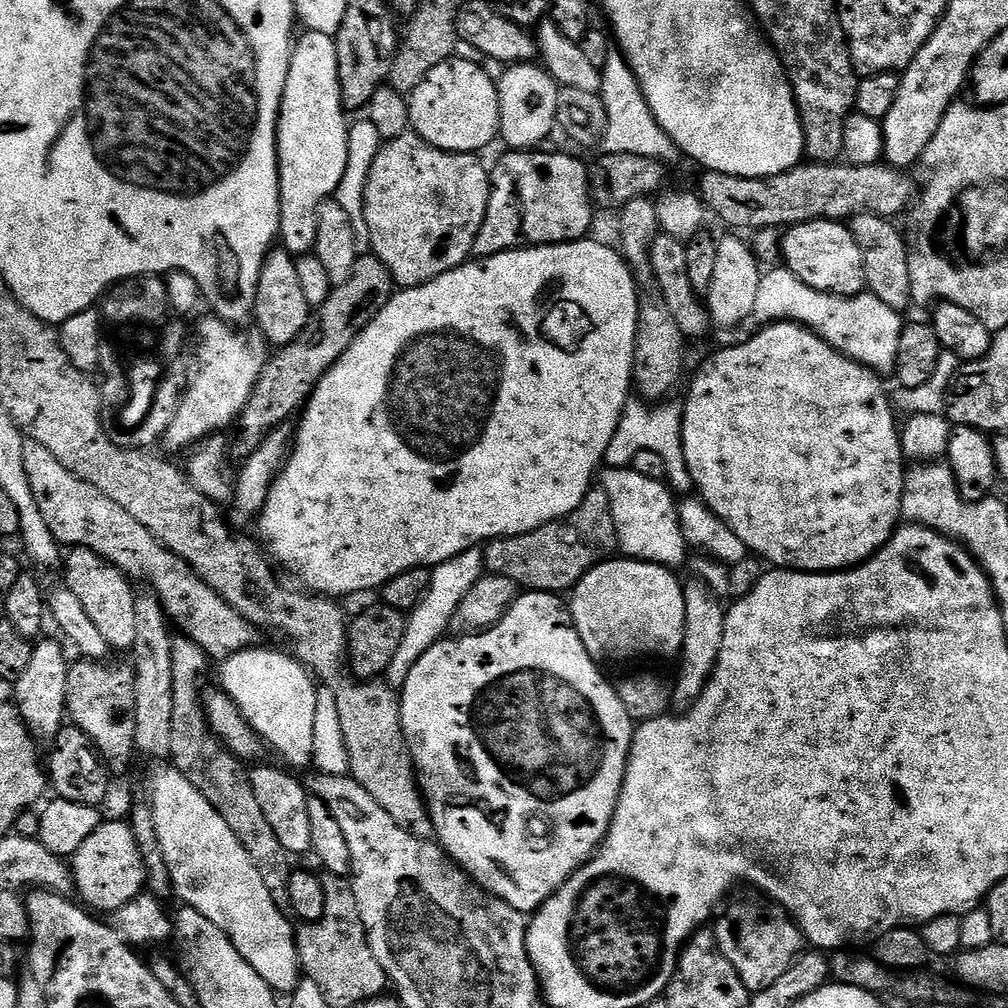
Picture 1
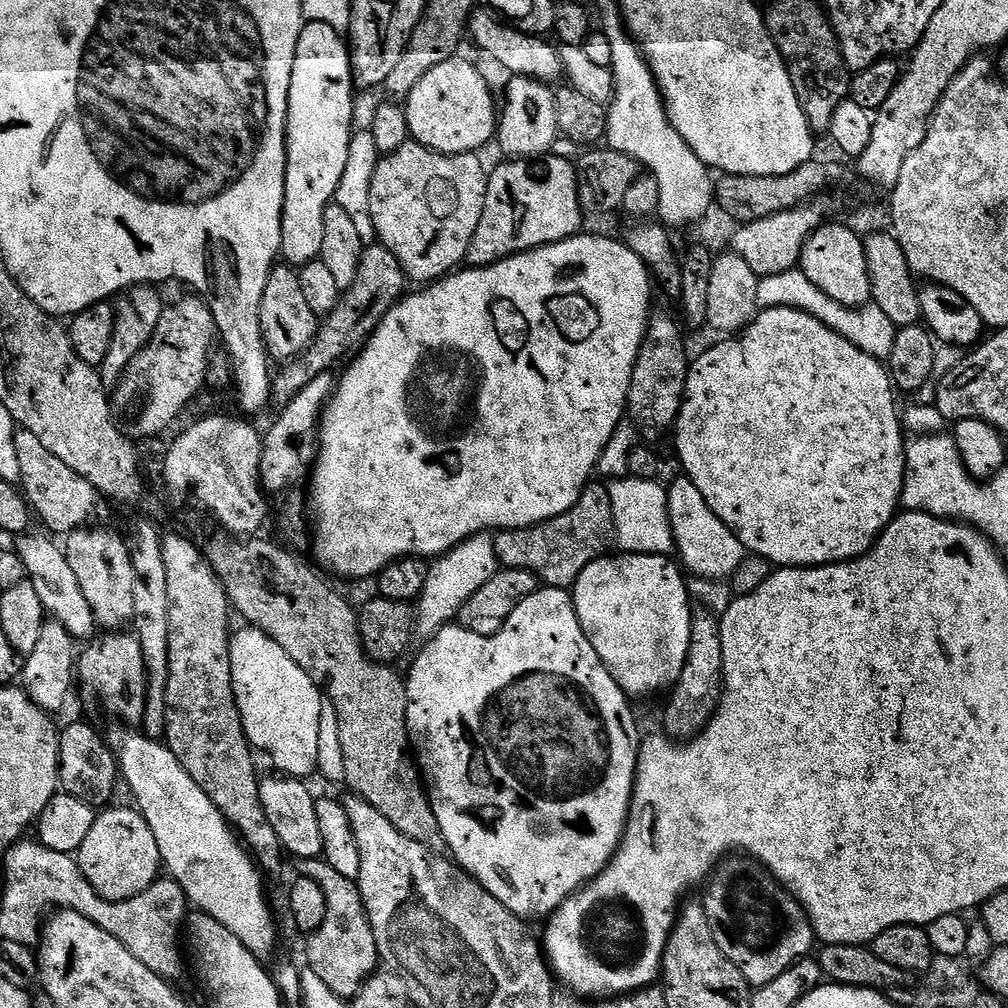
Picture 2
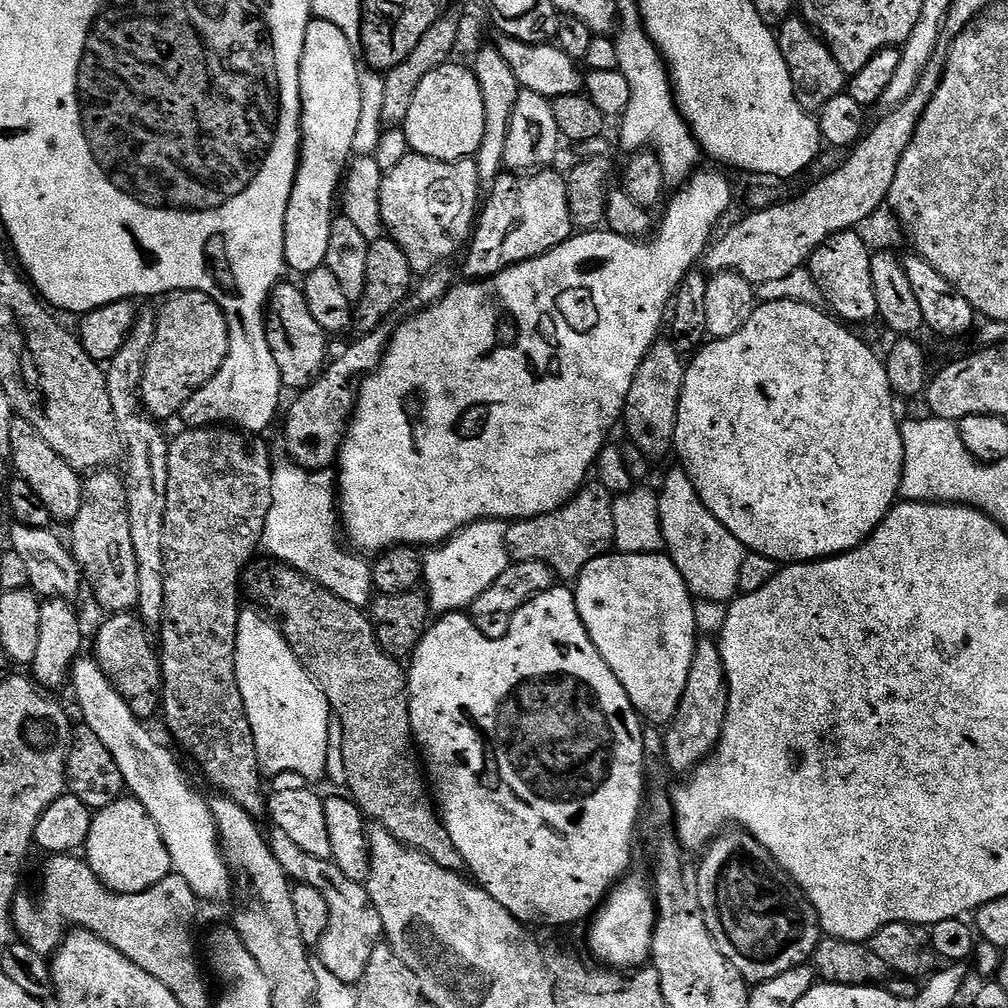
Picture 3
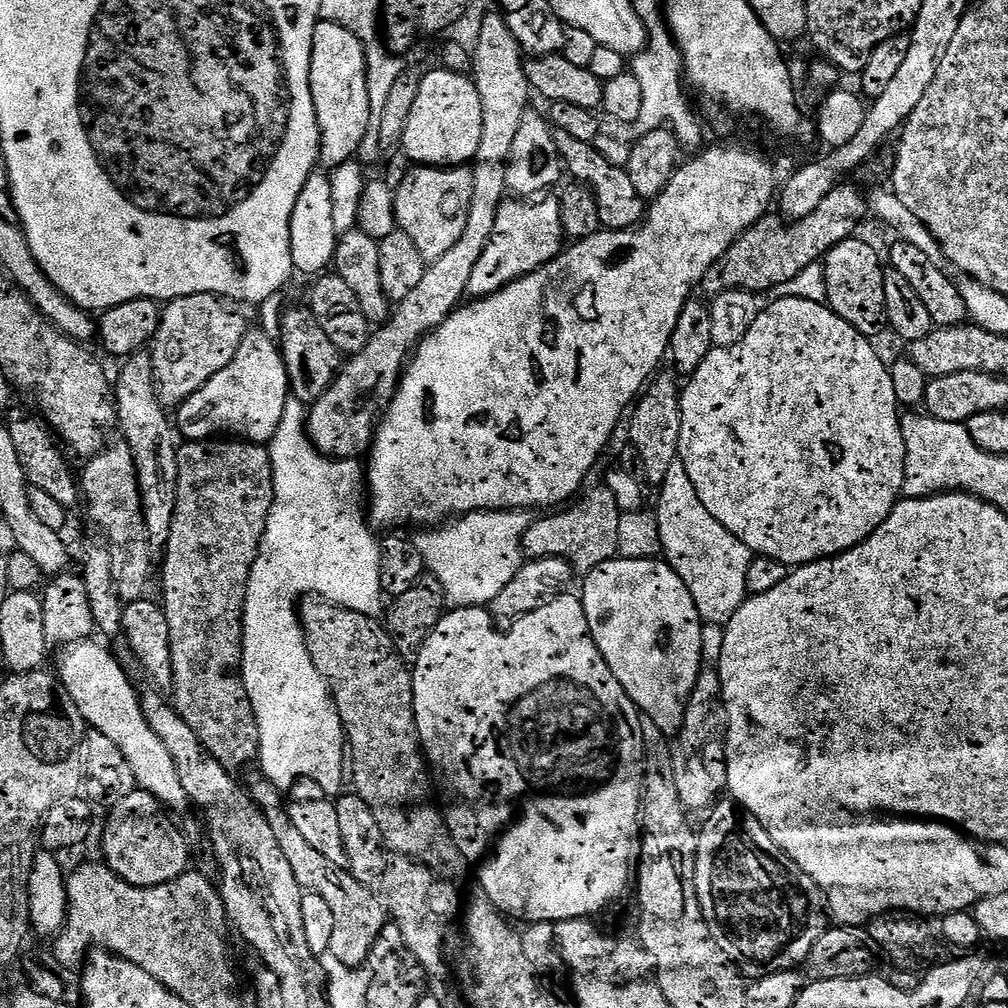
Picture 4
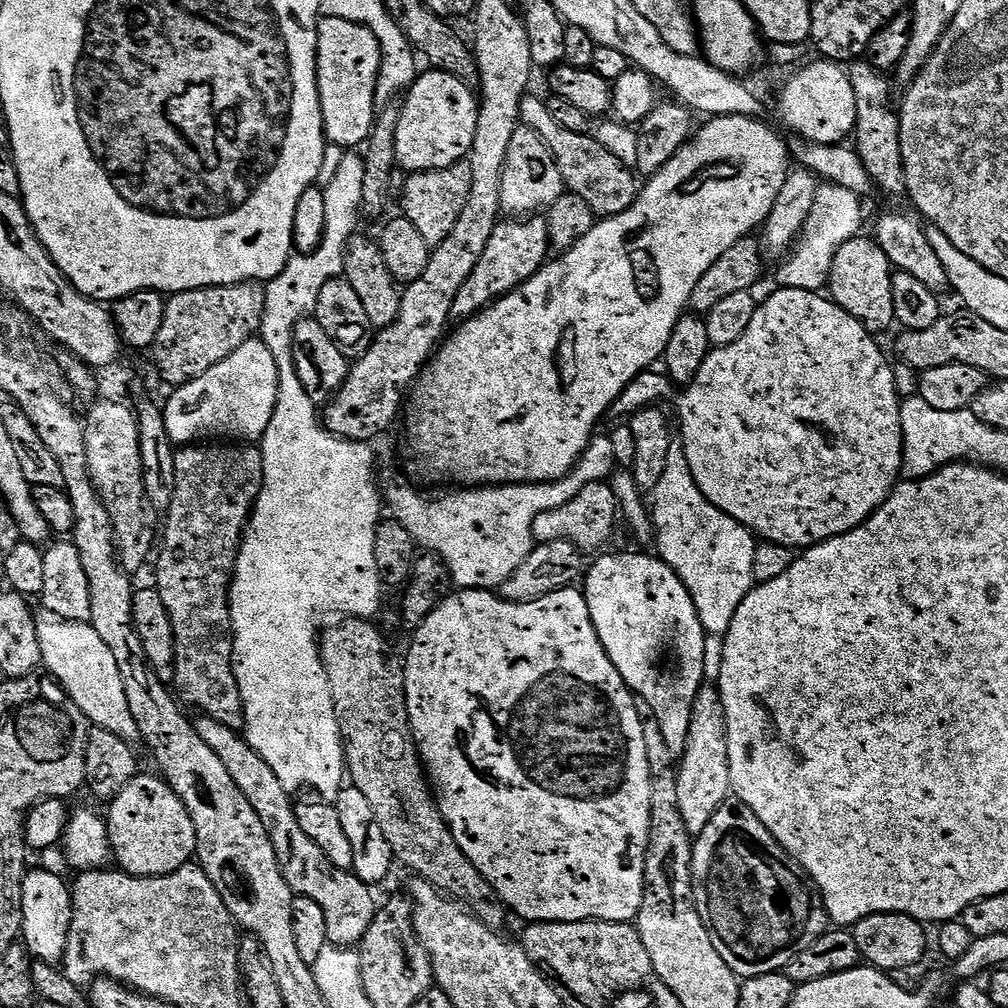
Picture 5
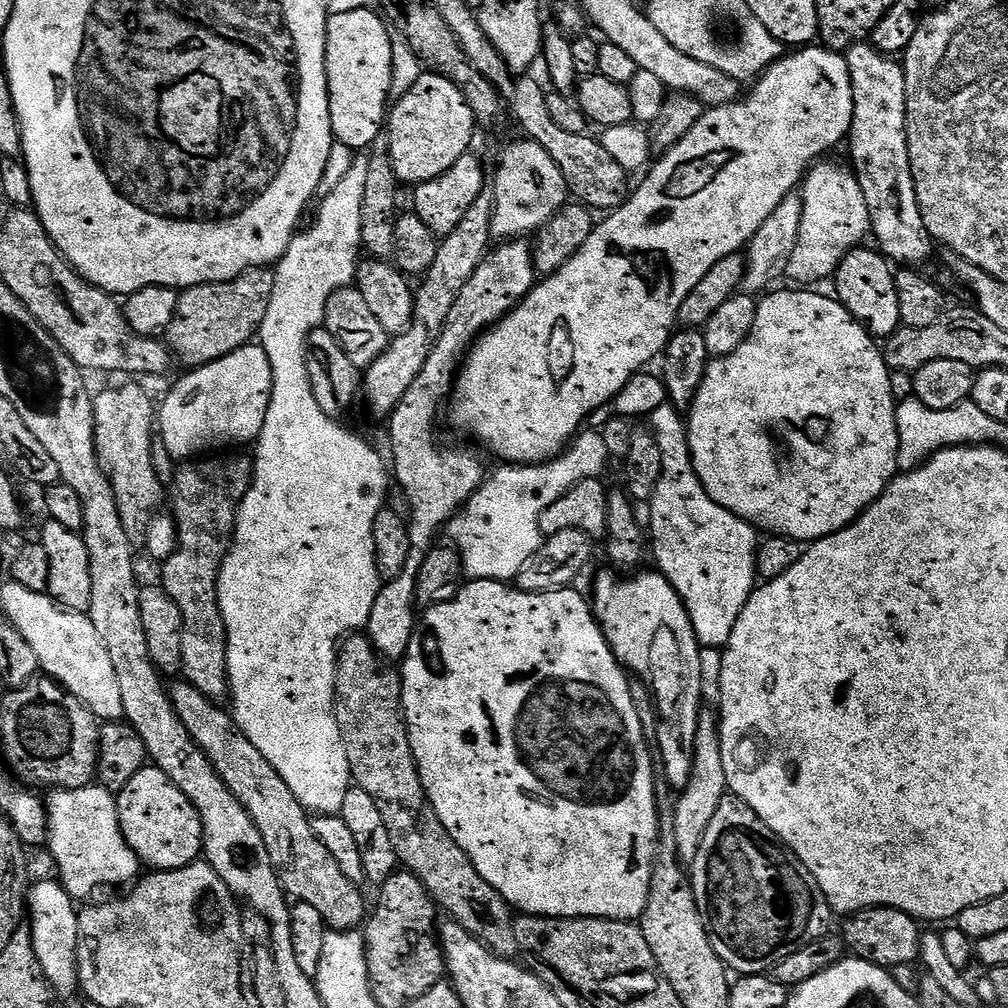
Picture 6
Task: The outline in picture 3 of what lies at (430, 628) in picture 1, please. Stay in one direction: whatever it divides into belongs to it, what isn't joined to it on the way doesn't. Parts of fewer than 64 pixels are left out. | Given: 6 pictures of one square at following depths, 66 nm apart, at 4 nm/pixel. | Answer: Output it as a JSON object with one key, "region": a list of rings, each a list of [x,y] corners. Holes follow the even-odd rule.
{"region":[[[479,520],[443,544],[427,549],[422,584],[433,613],[447,614],[467,609],[479,598],[482,590],[490,590],[490,586],[498,582],[510,563],[504,530],[505,525],[499,520]]]}

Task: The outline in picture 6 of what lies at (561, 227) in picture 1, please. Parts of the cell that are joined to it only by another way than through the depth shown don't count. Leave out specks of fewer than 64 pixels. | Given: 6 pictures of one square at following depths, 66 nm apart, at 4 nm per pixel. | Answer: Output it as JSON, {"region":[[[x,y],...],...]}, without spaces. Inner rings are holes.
{"region":[[[513,238],[507,242],[501,243],[499,245],[501,248],[493,247],[491,251],[489,251],[488,255],[485,256],[484,261],[480,263],[478,266],[478,270],[474,270],[474,274],[470,278],[470,282],[466,282],[466,286],[462,286],[461,292],[458,294],[458,298],[454,302],[454,306],[450,310],[450,314],[446,318],[446,322],[442,326],[442,334],[438,338],[438,342],[434,342],[434,350],[430,350],[430,358],[426,358],[426,366],[422,366],[422,374],[418,374],[418,378],[414,378],[413,384],[410,386],[410,390],[406,390],[406,394],[402,398],[402,402],[398,402],[398,406],[396,407],[395,412],[392,413],[391,416],[387,417],[386,424],[388,424],[388,440],[392,443],[392,460],[390,456],[390,464],[394,469],[394,480],[400,483],[400,488],[404,491],[404,496],[408,499],[408,508],[412,511],[412,516],[410,515],[410,523],[408,526],[408,533],[410,534],[410,542],[412,545],[410,546],[410,558],[406,558],[406,566],[402,570],[402,574],[398,574],[398,578],[394,578],[393,580],[387,581],[381,587],[380,593],[378,594],[378,598],[374,598],[374,610],[370,610],[370,618],[368,619],[366,625],[366,635],[369,640],[371,640],[372,645],[376,647],[376,651],[380,653],[381,656],[384,657],[385,660],[389,662],[400,662],[403,661],[405,654],[408,652],[408,647],[410,646],[410,642],[414,638],[415,630],[418,628],[418,608],[416,603],[416,579],[418,578],[418,570],[422,570],[422,562],[426,558],[426,554],[429,552],[431,548],[437,543],[436,535],[441,535],[442,529],[447,525],[448,521],[452,519],[453,516],[456,515],[457,512],[460,511],[461,508],[464,507],[465,504],[468,503],[468,499],[480,489],[481,484],[484,483],[486,479],[486,471],[484,472],[484,464],[479,460],[478,457],[475,456],[472,452],[467,452],[464,448],[455,448],[452,444],[436,444],[436,415],[441,415],[442,405],[445,403],[446,397],[449,395],[450,389],[454,383],[454,377],[464,359],[468,354],[469,348],[472,347],[473,344],[476,343],[476,339],[479,338],[483,332],[488,331],[489,328],[492,327],[493,324],[497,324],[499,320],[502,319],[507,312],[511,312],[512,309],[516,308],[520,305],[523,300],[526,298],[526,294],[530,294],[530,290],[536,287],[538,283],[538,273],[536,271],[536,263],[532,260],[532,250],[533,245],[529,243],[527,239],[524,238]]]}

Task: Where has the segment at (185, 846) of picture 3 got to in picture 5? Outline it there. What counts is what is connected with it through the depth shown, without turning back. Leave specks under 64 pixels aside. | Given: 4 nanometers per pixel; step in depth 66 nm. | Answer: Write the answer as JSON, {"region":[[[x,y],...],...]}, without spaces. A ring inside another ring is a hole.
{"region":[[[53,621],[52,624],[37,623],[40,659],[53,680],[64,689],[74,706],[82,710],[89,725],[108,730],[118,738],[129,742],[140,740],[140,731],[130,714],[126,702],[126,689],[122,687],[122,673],[118,671],[118,661],[102,642],[99,634],[88,622]]]}

